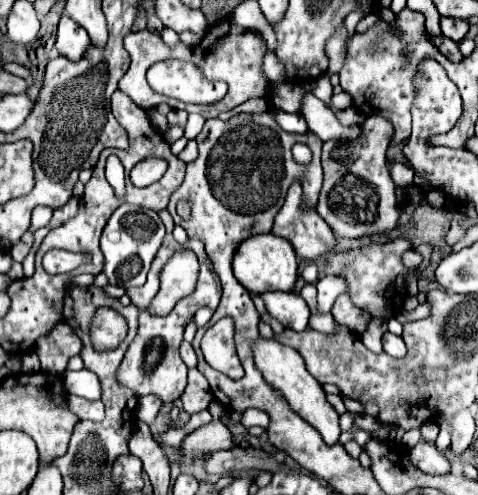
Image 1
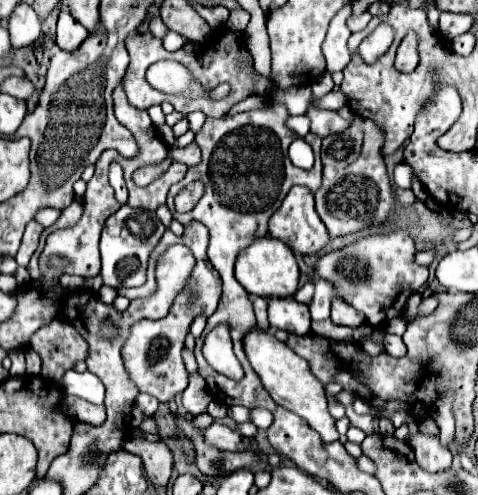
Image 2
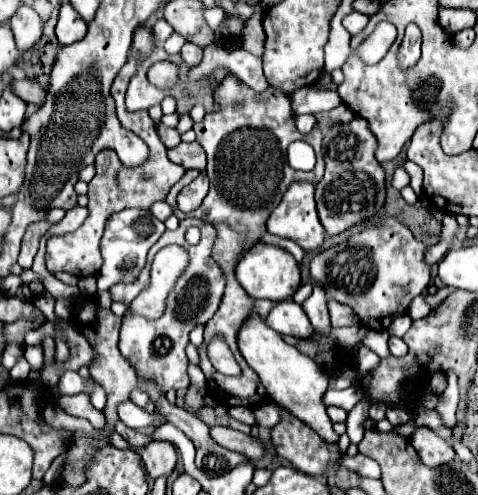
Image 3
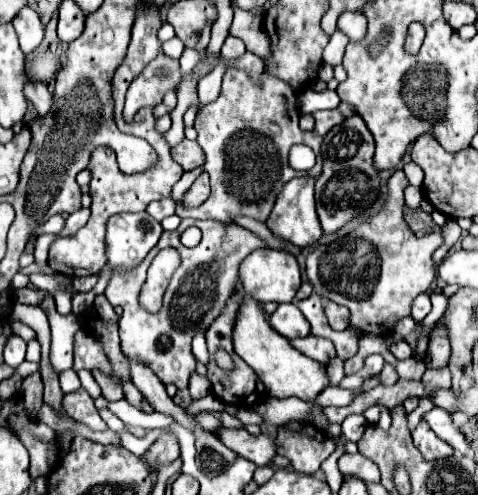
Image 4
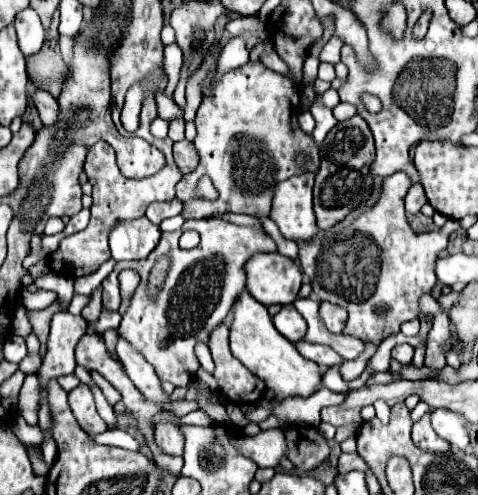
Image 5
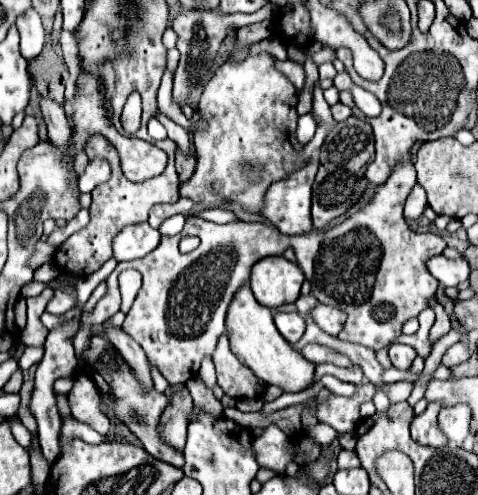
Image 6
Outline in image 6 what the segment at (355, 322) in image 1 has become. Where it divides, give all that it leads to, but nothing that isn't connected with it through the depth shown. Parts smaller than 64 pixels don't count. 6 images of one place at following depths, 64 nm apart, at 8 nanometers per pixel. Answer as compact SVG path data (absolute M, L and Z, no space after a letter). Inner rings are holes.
M318 304L310 312L310 316L318 324L318 328L330 336L338 336L338 332L344 328L344 322L346 322L344 312L340 312L338 308L332 308L332 306L324 306L324 304Z

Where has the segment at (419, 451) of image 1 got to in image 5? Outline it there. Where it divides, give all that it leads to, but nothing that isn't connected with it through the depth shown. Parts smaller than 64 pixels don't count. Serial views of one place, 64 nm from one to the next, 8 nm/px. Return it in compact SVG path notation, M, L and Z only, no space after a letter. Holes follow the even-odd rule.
M414 426L412 428L412 440L422 450L430 450L430 452L450 450L450 444L444 438L440 438L432 426Z

